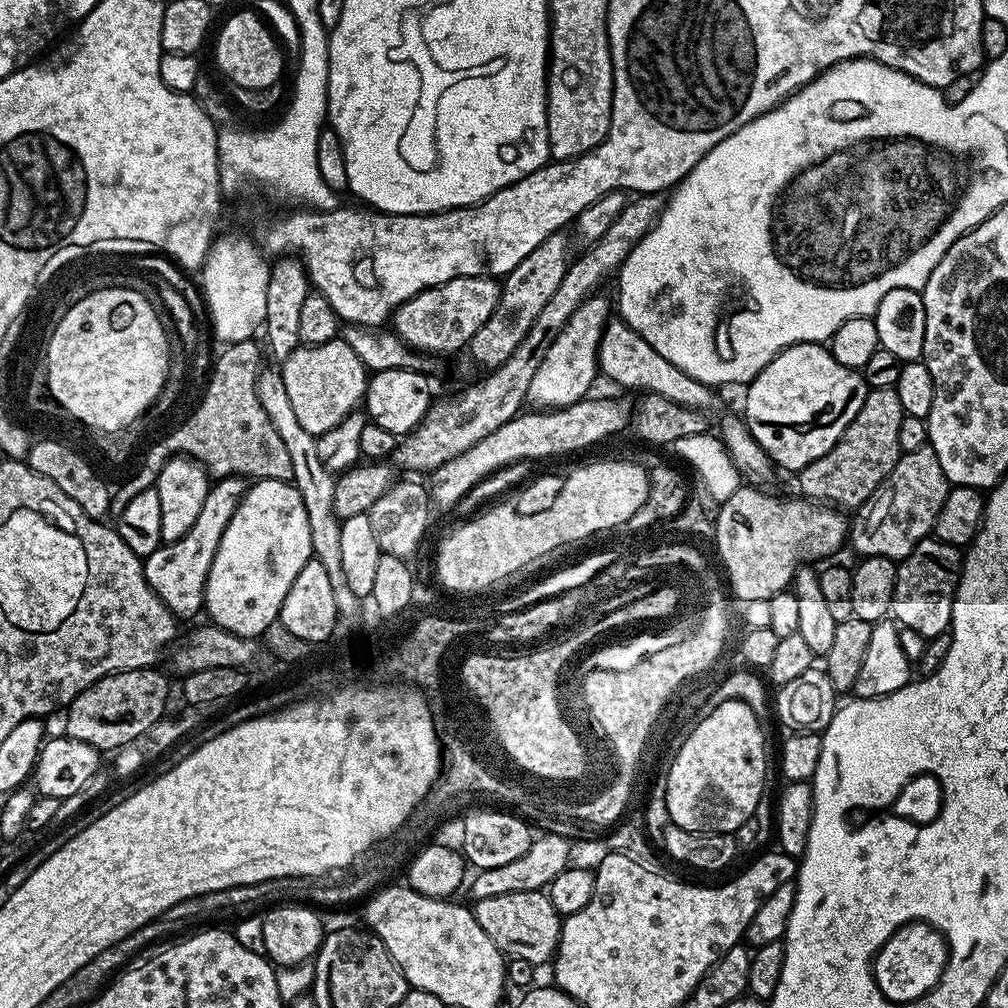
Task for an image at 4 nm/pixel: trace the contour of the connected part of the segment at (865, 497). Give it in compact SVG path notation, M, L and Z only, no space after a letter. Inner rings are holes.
M869 388L866 394L866 402L862 402L862 410L858 410L858 414L854 414L854 422L850 422L850 426L846 426L846 430L838 438L838 442L834 442L834 446L830 450L826 450L826 454L822 454L822 458L818 458L814 462L810 462L805 468L800 469L798 479L800 479L799 495L805 500L813 502L827 502L829 505L835 506L840 510L849 510L848 508L863 509L875 497L880 490L880 484L890 474L890 470L894 470L894 466L901 456L901 450L898 446L898 429L902 427L902 418L904 411L902 410L902 401L898 399L898 390L894 388Z

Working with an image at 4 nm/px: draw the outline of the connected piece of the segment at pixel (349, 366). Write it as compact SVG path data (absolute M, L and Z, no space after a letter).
M342 338L296 348L284 359L279 373L298 423L315 437L326 434L326 430L334 430L334 426L361 407L370 379L358 354L354 354Z

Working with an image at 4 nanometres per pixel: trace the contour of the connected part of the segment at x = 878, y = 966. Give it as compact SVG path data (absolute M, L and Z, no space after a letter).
M912 921L896 931L873 957L873 976L882 996L897 1006L907 1006L932 990L947 964L948 941L943 934L924 921Z

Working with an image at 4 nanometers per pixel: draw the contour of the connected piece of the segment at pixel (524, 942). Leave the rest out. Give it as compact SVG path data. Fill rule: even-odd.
M519 892L518 894L498 894L498 898L482 898L471 905L474 918L482 930L486 930L486 938L498 946L505 957L526 958L535 966L541 966L555 957L560 947L560 926L562 917L554 910L550 898L543 892Z

